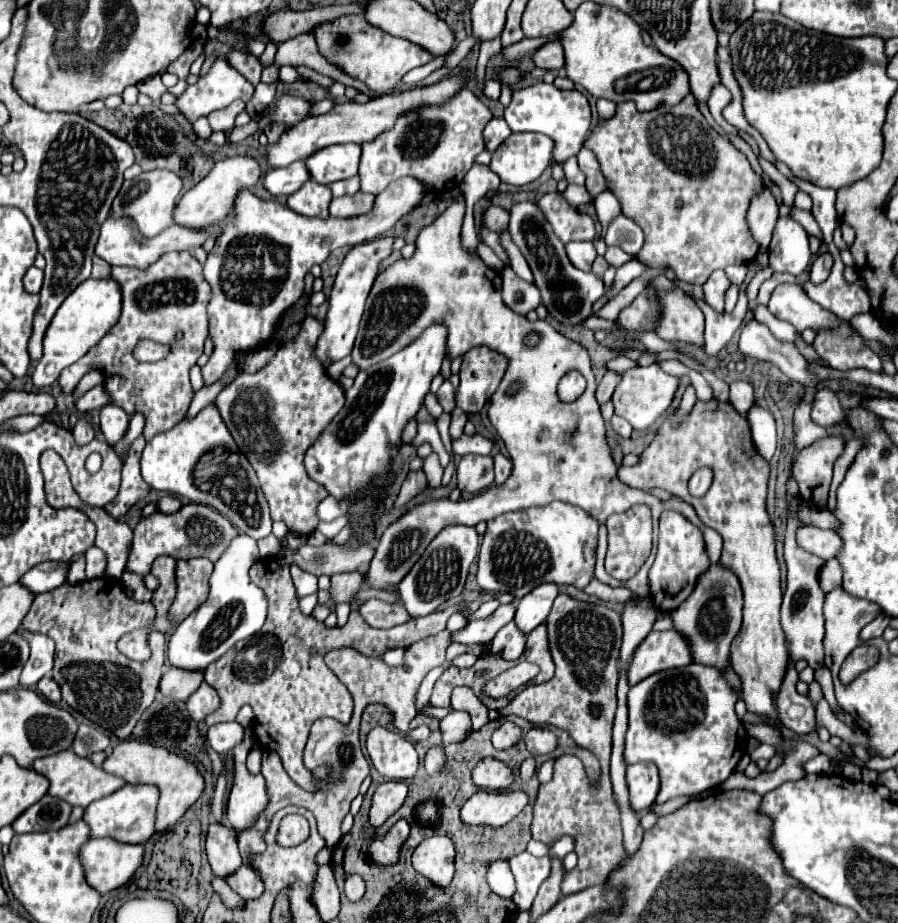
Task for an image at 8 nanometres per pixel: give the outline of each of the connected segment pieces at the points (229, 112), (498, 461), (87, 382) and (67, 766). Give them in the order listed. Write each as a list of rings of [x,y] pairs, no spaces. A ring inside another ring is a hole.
[[[234,101],[232,105],[220,109],[220,111],[214,111],[208,115],[208,121],[210,121],[210,127],[212,131],[226,131],[226,129],[232,129],[234,127],[234,119],[236,115],[244,109],[246,105],[242,101]]]
[[[499,453],[494,457],[494,472],[496,485],[501,485],[506,481],[512,471],[513,463],[509,457]]]
[[[91,371],[86,374],[76,386],[73,396],[75,400],[83,396],[87,391],[95,387],[96,385],[103,383],[103,377],[99,371]]]
[[[66,749],[66,751],[60,751],[60,753],[54,753],[50,757],[42,757],[42,759],[36,759],[32,763],[32,769],[38,771],[40,775],[44,775],[48,781],[50,781],[50,789],[48,793],[54,795],[54,797],[60,797],[60,799],[66,799],[70,805],[80,805],[80,807],[88,807],[92,801],[96,799],[102,799],[114,791],[118,791],[122,785],[126,785],[126,781],[122,777],[116,777],[116,775],[110,775],[106,773],[102,767],[96,767],[90,759],[86,757],[78,757],[72,749]]]

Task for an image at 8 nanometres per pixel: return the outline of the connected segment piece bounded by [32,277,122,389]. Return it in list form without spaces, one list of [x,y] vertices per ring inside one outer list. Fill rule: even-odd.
[[[90,277],[84,283],[80,283],[56,311],[46,331],[44,355],[32,373],[34,387],[40,389],[44,385],[52,385],[64,367],[76,363],[82,355],[86,355],[86,351],[98,345],[100,339],[118,323],[120,311],[122,311],[122,289],[118,281]]]

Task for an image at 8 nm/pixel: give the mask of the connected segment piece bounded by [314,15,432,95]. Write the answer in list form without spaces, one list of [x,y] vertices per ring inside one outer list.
[[[344,15],[332,21],[324,21],[318,27],[314,27],[314,37],[320,53],[332,65],[342,69],[352,79],[362,81],[376,95],[386,95],[394,91],[410,69],[432,61],[430,51],[402,37],[394,37],[378,27],[372,27],[370,23],[366,23],[362,15]]]

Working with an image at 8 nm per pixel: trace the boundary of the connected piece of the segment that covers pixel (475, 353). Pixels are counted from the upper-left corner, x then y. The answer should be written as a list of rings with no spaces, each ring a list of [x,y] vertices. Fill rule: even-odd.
[[[480,345],[470,349],[460,367],[460,387],[456,391],[456,407],[464,413],[478,413],[496,391],[508,359],[498,351]]]

